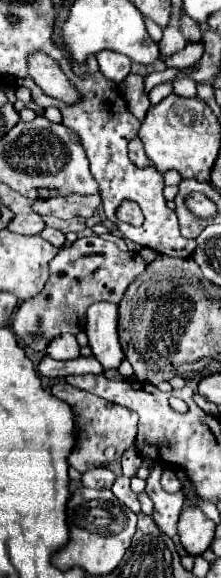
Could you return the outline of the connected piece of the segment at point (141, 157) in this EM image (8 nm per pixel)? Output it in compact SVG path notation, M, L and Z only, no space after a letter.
M135 138L131 144L129 144L129 158L135 166L139 168L147 168L151 164L151 160L145 156L145 150L143 150L143 142L139 138Z

